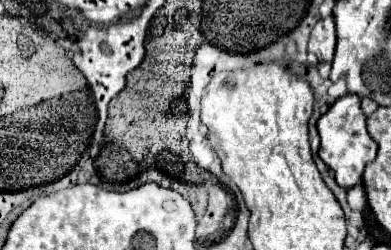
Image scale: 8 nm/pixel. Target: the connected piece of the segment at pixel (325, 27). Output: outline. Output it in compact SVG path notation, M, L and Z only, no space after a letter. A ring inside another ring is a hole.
M328 16L328 18L320 20L320 22L314 26L314 30L312 30L312 34L310 34L308 52L314 54L318 62L332 62L334 48L336 48L334 18Z

